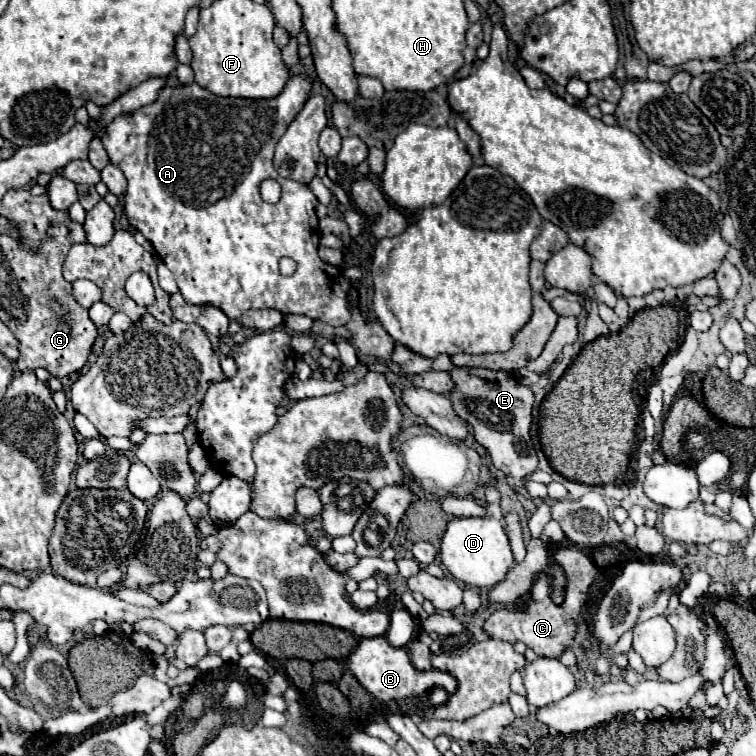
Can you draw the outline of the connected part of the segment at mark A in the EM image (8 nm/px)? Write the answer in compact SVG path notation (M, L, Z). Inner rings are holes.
M292 76L286 82L284 90L276 98L270 98L270 100L244 100L244 98L216 96L210 90L204 90L202 86L198 86L196 82L188 84L188 86L174 86L174 88L164 86L160 90L158 98L152 104L142 106L140 110L130 112L130 114L120 114L108 124L108 128L106 128L104 136L102 136L102 144L104 144L104 148L106 148L108 156L110 156L110 162L116 164L124 172L124 176L128 180L128 190L124 194L124 212L128 216L128 222L130 222L132 228L142 232L146 240L152 242L152 246L154 246L156 254L160 256L160 260L174 272L178 288L180 288L180 294L184 296L186 302L190 302L190 304L212 304L212 306L224 310L228 314L228 318L232 318L232 320L238 320L242 316L242 312L250 310L250 308L276 308L282 314L304 314L304 316L310 316L314 320L320 318L320 320L328 322L330 326L342 326L350 318L348 302L346 302L350 282L342 276L342 268L330 266L330 264L326 264L326 262L322 262L318 258L319 218L314 212L318 200L312 194L312 190L308 186L304 186L302 182L280 178L276 174L276 168L274 168L274 162L272 162L276 142L282 138L282 126L286 128L296 118L296 114L300 112L300 108L304 106L304 102L306 102L306 98L310 94L310 88L312 86L304 76ZM266 178L274 178L282 186L282 196L278 200L278 204L268 204L268 202L264 202L260 198L260 182L266 180ZM282 256L288 256L288 258L298 262L296 274L286 278L286 276L282 276L278 272L278 260Z

